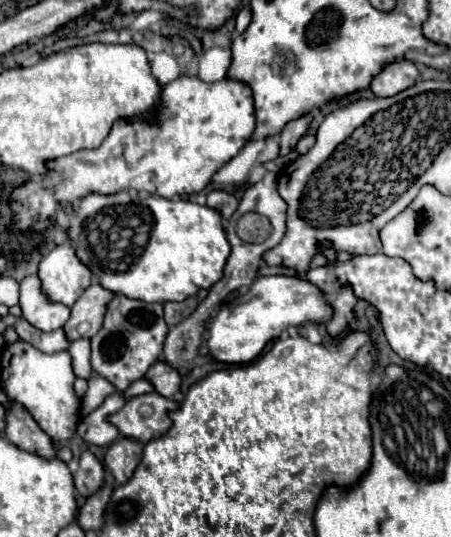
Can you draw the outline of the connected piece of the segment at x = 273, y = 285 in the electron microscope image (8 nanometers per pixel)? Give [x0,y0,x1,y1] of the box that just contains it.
[207,277,331,363]

